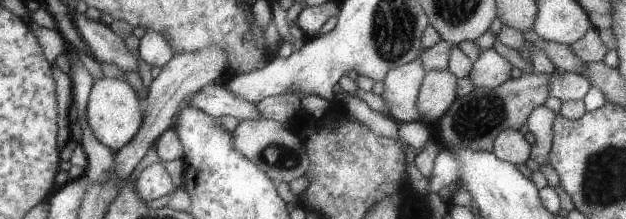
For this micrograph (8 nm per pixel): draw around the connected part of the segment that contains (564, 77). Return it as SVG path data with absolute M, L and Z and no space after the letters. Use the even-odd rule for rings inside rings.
M558 70L552 72L548 96L556 97L562 102L571 100L576 102L582 100L590 88L590 80L583 75Z

